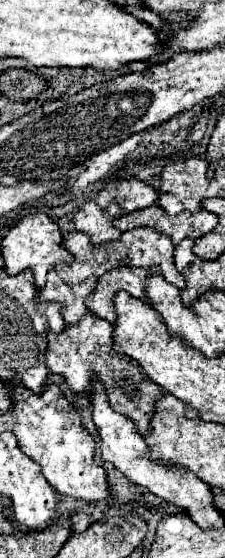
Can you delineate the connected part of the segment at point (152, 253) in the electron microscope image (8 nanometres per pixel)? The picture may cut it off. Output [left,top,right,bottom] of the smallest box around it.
[57,228,185,290]

